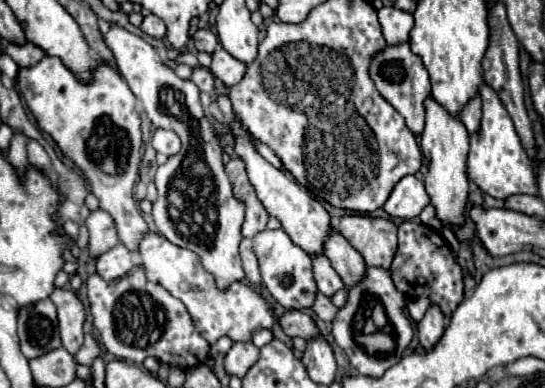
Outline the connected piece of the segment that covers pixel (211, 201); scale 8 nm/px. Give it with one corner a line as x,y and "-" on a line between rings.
111,26
103,36
113,50
121,76
127,80
153,126
173,128
181,138
181,150
159,166
155,174
157,200
153,202
151,214
157,230
175,246
195,252
205,270
215,276
219,288
243,280
245,274
239,258
239,242
243,238
241,224
245,218
245,204
233,194
223,166
223,146
213,124
205,116
199,88
191,80
179,78
175,70
161,60
159,52
141,36
119,26

